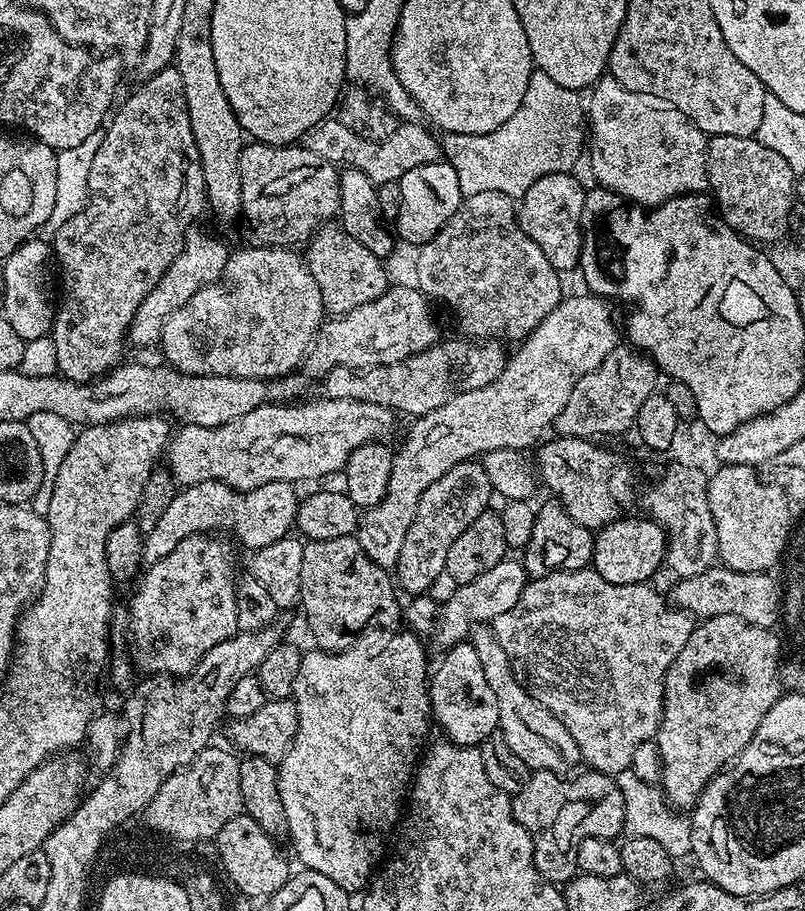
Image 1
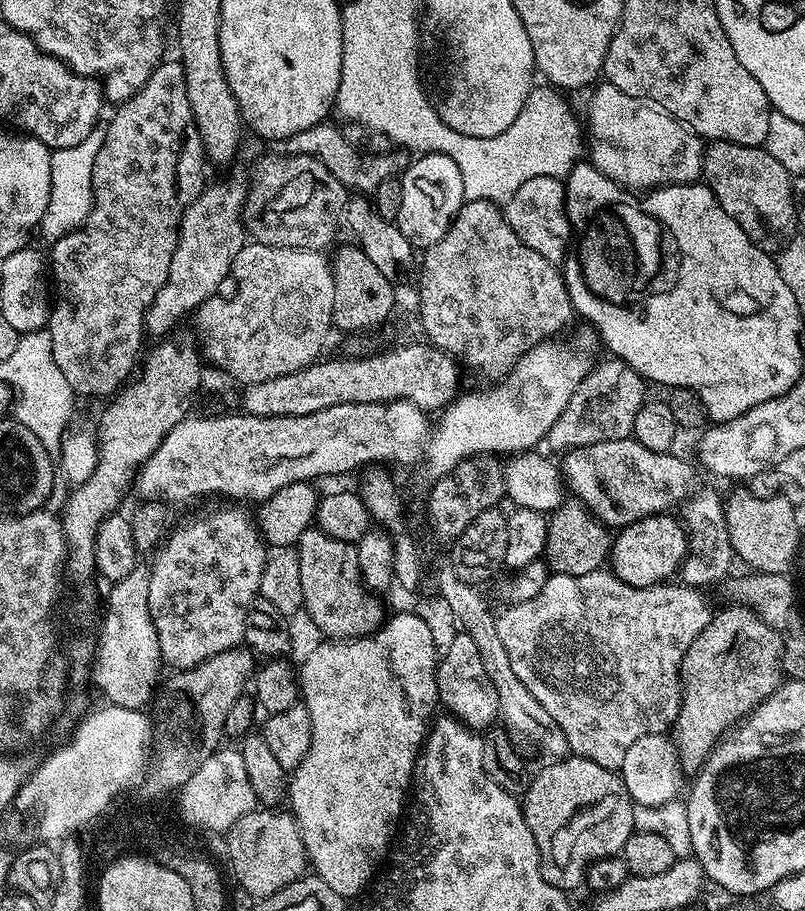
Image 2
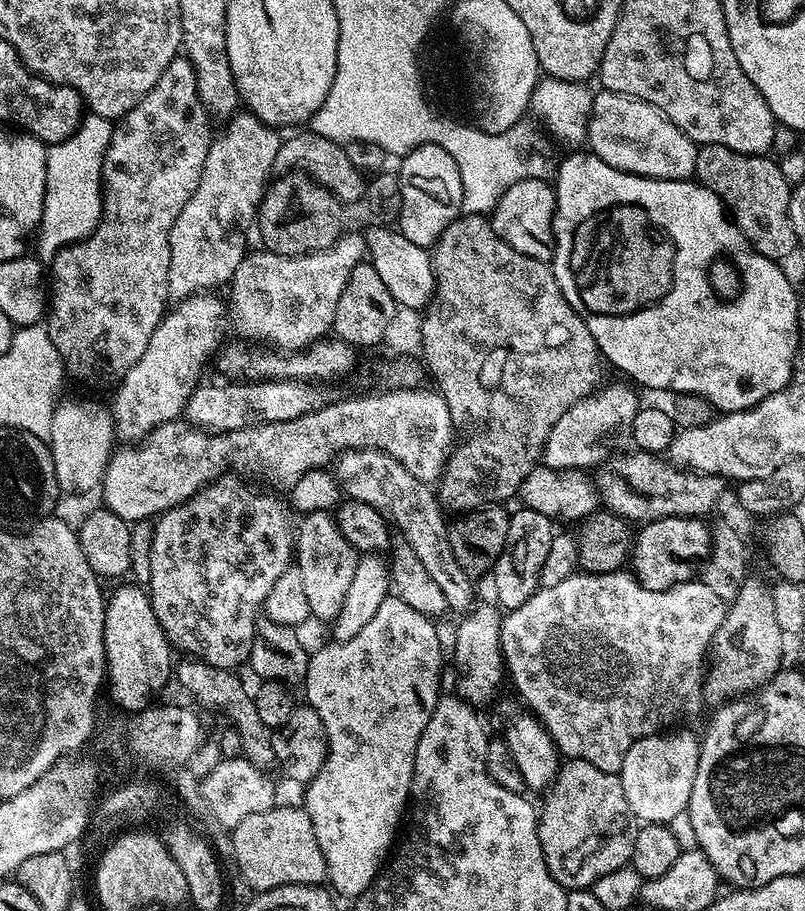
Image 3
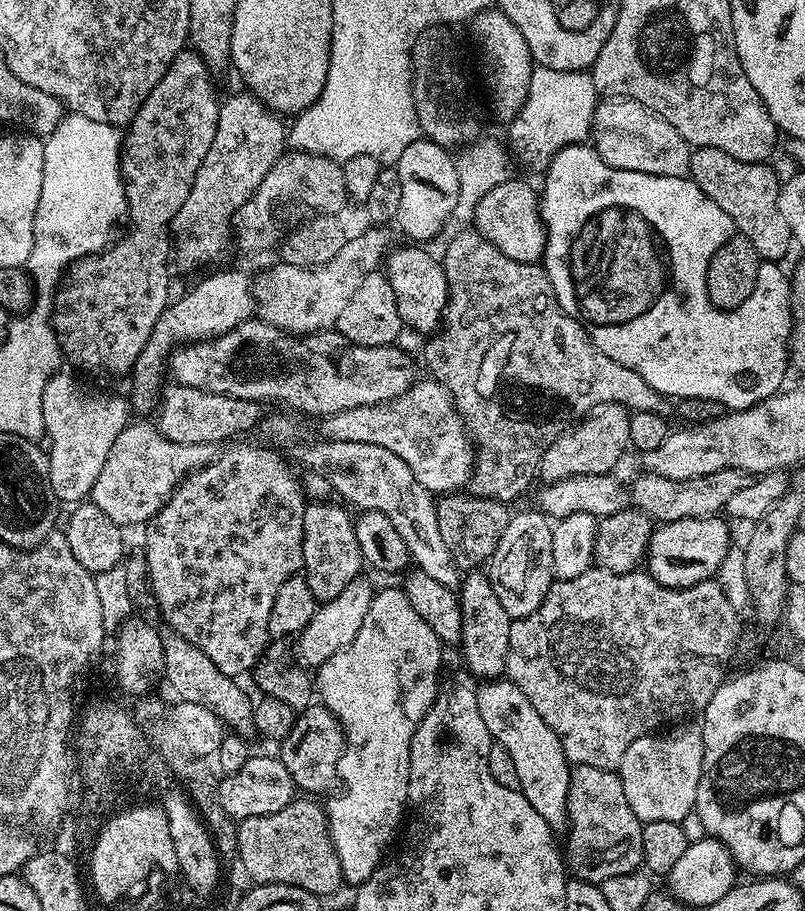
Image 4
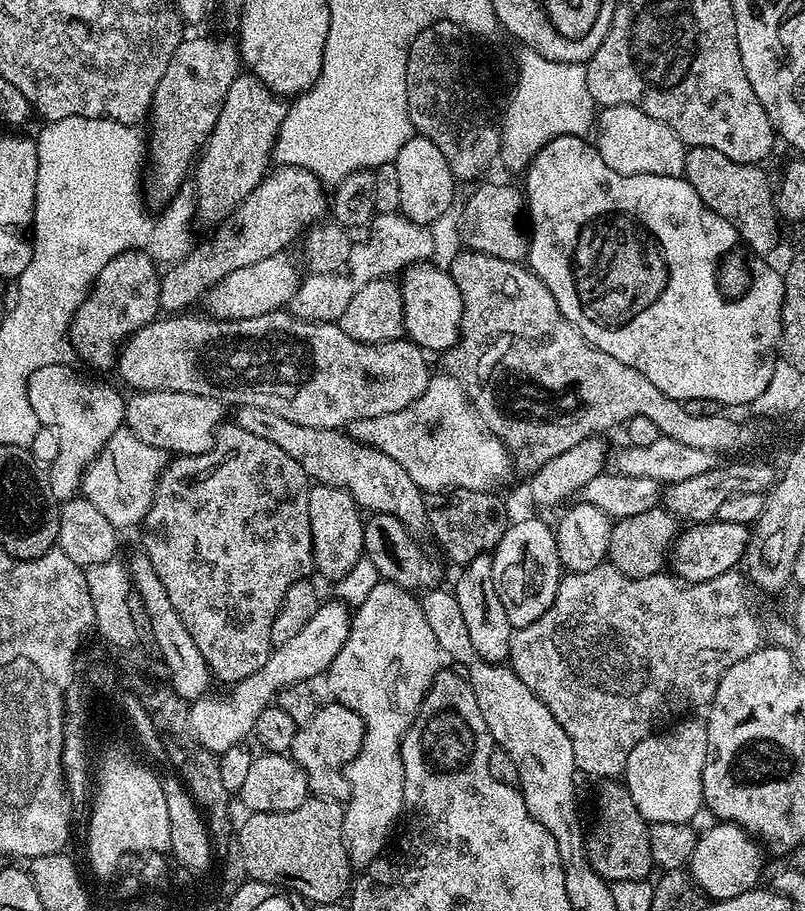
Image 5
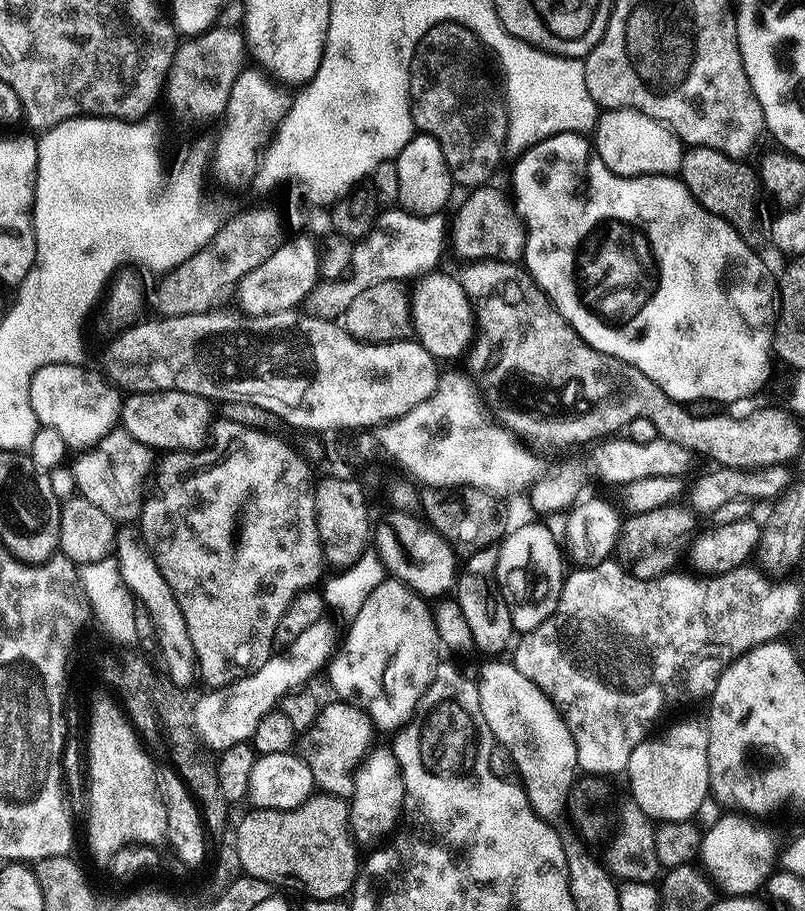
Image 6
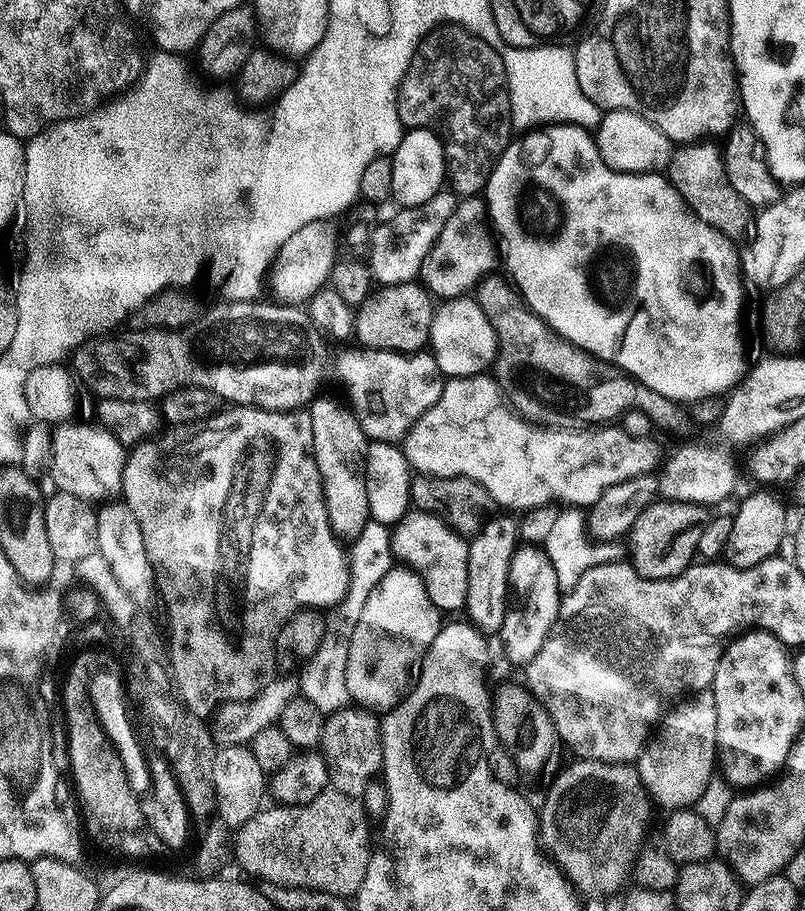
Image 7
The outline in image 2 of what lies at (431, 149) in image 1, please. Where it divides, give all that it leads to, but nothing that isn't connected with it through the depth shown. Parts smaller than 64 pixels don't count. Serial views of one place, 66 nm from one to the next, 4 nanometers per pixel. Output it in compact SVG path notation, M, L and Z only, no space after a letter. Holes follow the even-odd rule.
M328 122L310 126L310 130L302 130L283 141L282 148L290 156L315 156L323 162L326 170L338 178L338 182L356 194L371 194L375 192L378 182L391 180L397 175L396 160L392 154L373 154L358 150L344 137L343 131Z

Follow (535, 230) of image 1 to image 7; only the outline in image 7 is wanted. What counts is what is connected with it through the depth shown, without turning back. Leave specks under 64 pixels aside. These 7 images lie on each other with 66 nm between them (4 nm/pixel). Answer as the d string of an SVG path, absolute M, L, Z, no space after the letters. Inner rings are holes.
M466 196L457 203L454 214L446 218L438 242L424 259L419 279L429 293L436 298L451 298L471 293L478 281L493 271L497 260L498 244L488 218L488 205L480 196Z

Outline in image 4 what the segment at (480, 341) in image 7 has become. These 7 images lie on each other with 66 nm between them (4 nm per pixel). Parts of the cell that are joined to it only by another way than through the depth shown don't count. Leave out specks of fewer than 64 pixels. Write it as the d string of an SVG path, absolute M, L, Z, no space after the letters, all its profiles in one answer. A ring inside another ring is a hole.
M393 247L386 257L382 271L388 277L390 290L394 290L394 298L398 301L401 325L405 329L413 328L416 332L432 334L439 329L448 305L448 283L444 265L431 257L427 247L408 247L412 248Z

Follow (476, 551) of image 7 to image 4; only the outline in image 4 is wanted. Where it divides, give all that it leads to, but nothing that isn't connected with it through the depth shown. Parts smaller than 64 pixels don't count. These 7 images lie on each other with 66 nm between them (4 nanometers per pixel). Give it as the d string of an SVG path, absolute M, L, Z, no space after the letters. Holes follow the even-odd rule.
M472 570L461 579L458 589L461 606L461 640L458 645L463 657L463 667L474 675L481 676L487 682L503 677L508 670L508 647L510 646L510 626L506 610L502 610L502 602L498 602L498 594L494 594L494 586L483 571Z

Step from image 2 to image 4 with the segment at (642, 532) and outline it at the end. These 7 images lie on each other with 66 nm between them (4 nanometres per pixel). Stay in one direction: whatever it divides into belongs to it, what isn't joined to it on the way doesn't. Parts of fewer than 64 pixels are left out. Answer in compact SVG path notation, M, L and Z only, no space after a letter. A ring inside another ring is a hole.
M719 515L682 518L680 521L670 521L653 527L652 537L648 543L646 571L648 575L654 578L654 582L658 582L667 588L689 588L713 579L719 573L728 549L733 547L734 544L731 534L728 533L729 521L720 519L722 518Z

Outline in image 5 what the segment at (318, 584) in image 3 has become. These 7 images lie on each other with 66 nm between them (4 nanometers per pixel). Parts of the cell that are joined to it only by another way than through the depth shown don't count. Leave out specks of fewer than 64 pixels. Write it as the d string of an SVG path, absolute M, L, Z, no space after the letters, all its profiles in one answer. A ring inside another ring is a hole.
M313 483L308 490L308 501L315 571L321 572L329 582L338 581L349 574L364 556L365 517L355 498L346 489L340 489L338 486Z

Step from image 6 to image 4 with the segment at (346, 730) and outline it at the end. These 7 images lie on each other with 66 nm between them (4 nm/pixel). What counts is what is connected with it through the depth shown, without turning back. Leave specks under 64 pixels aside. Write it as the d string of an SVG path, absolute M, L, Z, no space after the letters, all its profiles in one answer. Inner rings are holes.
M313 706L297 715L294 730L290 730L288 737L279 741L278 758L284 763L286 770L290 770L292 780L301 793L331 793L331 788L335 784L337 787L340 780L340 759L345 743L344 728L338 718L334 718L332 711L323 706Z

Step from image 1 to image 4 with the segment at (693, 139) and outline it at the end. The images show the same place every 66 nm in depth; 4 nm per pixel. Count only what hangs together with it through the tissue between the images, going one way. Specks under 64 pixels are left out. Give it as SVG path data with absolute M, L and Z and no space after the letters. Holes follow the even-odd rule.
M609 96L601 99L593 116L590 140L599 156L618 170L634 170L655 176L688 176L692 148L682 138L682 134L678 134L678 130L674 130L674 126L670 126L670 122L666 122L658 114L654 114L649 108L642 106L642 102L634 102L630 98L621 96Z

